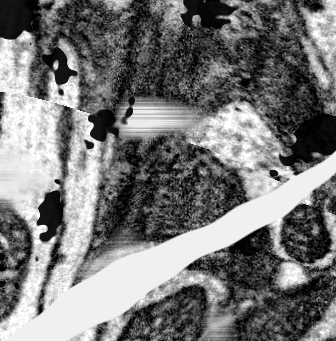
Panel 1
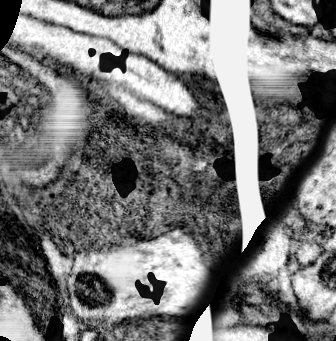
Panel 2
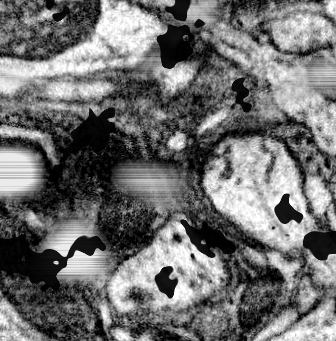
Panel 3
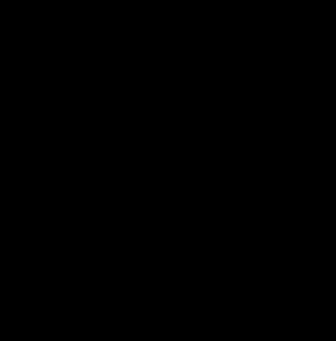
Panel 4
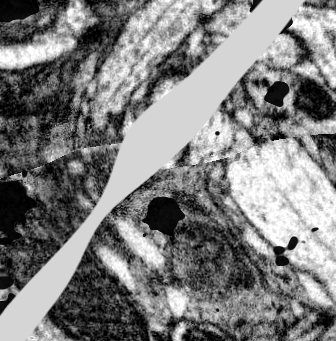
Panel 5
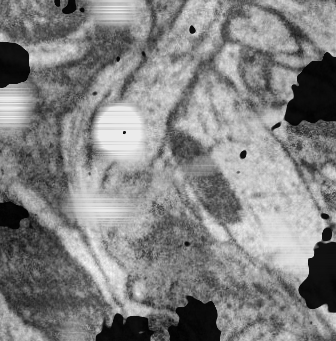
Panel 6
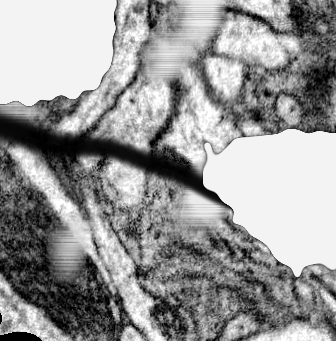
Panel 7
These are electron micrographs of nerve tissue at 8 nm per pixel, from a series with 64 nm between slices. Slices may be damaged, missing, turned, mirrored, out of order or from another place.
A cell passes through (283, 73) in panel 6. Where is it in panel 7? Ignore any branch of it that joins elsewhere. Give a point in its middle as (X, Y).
(286, 106)

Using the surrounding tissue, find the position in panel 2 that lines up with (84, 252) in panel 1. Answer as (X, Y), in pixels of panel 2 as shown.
(92, 74)

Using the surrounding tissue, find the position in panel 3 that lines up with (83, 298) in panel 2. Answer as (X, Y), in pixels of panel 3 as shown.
(129, 309)

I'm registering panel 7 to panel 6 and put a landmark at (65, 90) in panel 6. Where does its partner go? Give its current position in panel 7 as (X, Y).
(57, 120)

